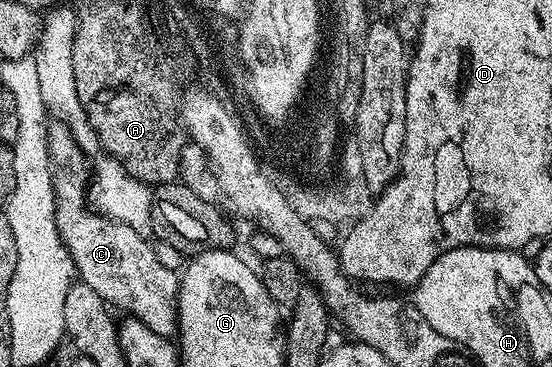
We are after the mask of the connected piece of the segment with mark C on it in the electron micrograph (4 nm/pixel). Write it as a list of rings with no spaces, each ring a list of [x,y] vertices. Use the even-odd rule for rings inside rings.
[[[51,124],[48,129],[50,139],[50,163],[54,171],[54,218],[62,244],[68,247],[70,257],[81,284],[92,287],[96,295],[115,310],[123,309],[123,314],[135,317],[144,327],[156,331],[156,335],[173,338],[178,332],[178,282],[175,270],[163,267],[156,259],[153,244],[143,234],[132,231],[119,221],[111,221],[95,211],[88,204],[88,173],[82,162],[82,153],[64,126]]]

